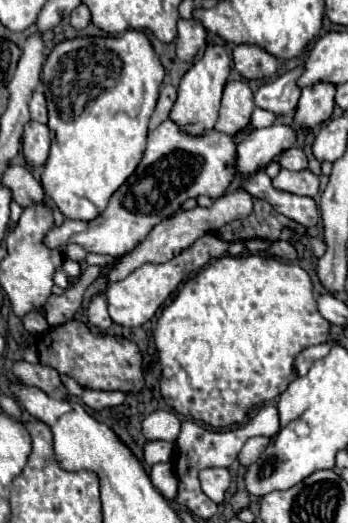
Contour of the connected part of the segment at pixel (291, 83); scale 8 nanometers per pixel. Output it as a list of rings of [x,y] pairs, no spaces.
[[[303,64],[285,72],[277,80],[263,84],[255,92],[255,106],[263,110],[271,110],[279,116],[295,112],[297,100],[301,96],[301,88],[297,86],[297,80],[301,74],[303,74]]]

